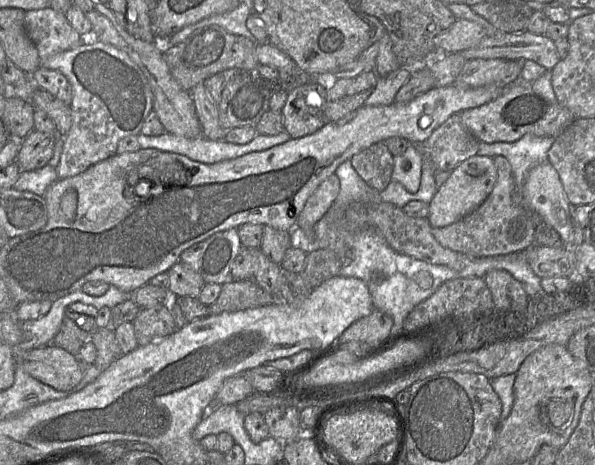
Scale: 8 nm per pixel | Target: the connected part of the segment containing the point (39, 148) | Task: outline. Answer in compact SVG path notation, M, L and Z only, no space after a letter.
M33 129L21 140L16 165L21 171L34 171L48 165L58 135Z

